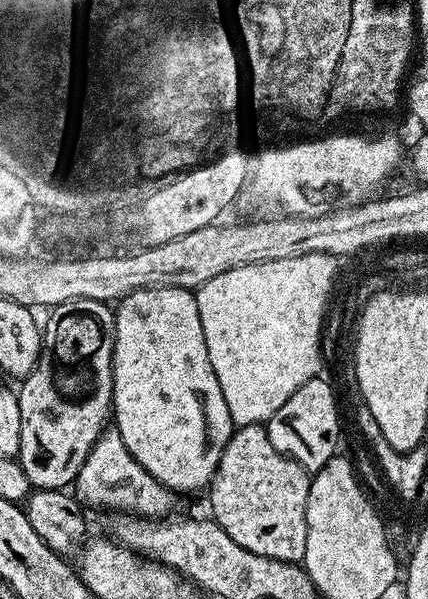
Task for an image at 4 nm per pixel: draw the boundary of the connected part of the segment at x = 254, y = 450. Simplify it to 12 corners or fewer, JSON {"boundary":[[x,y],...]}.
{"boundary":[[237,426],[206,497],[242,548],[303,563],[309,471]]}

